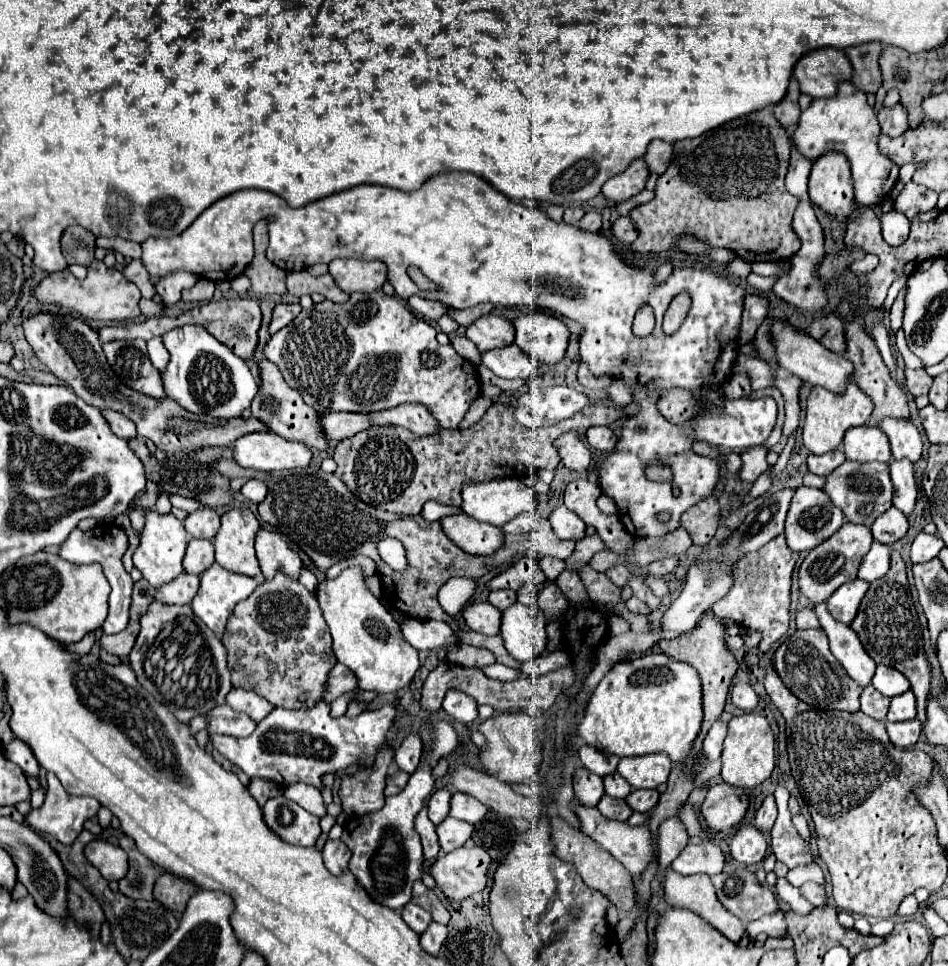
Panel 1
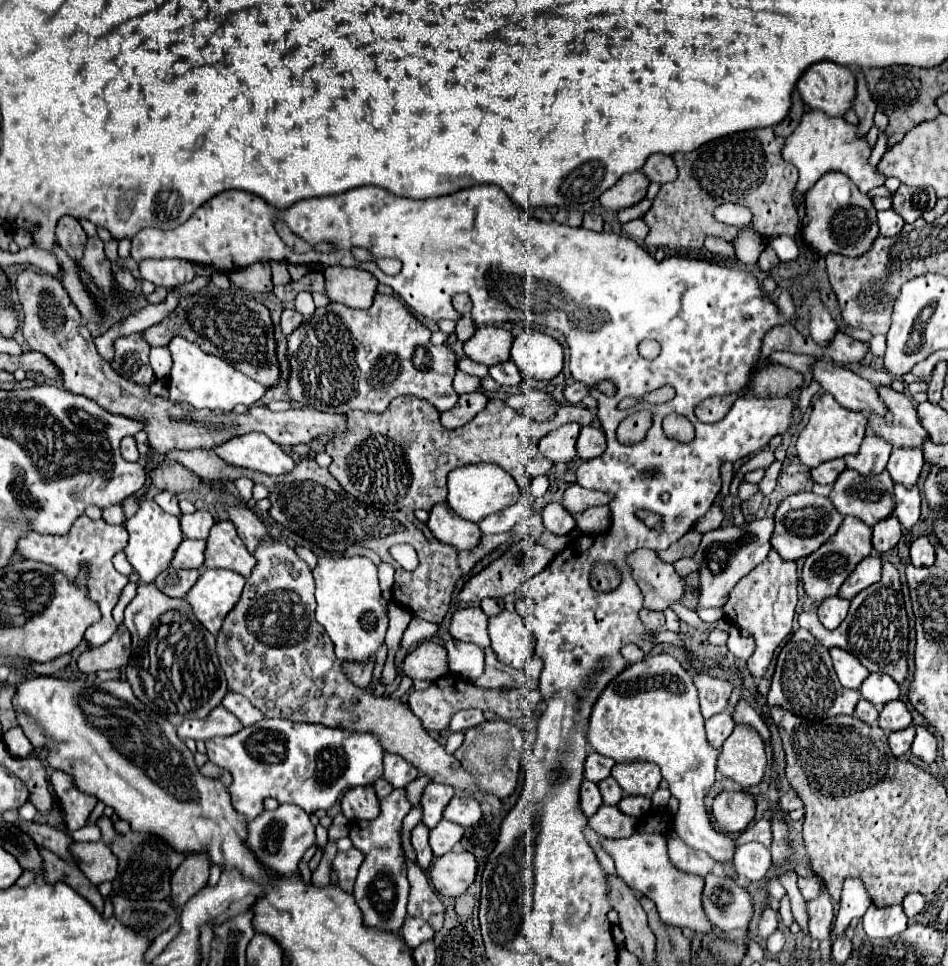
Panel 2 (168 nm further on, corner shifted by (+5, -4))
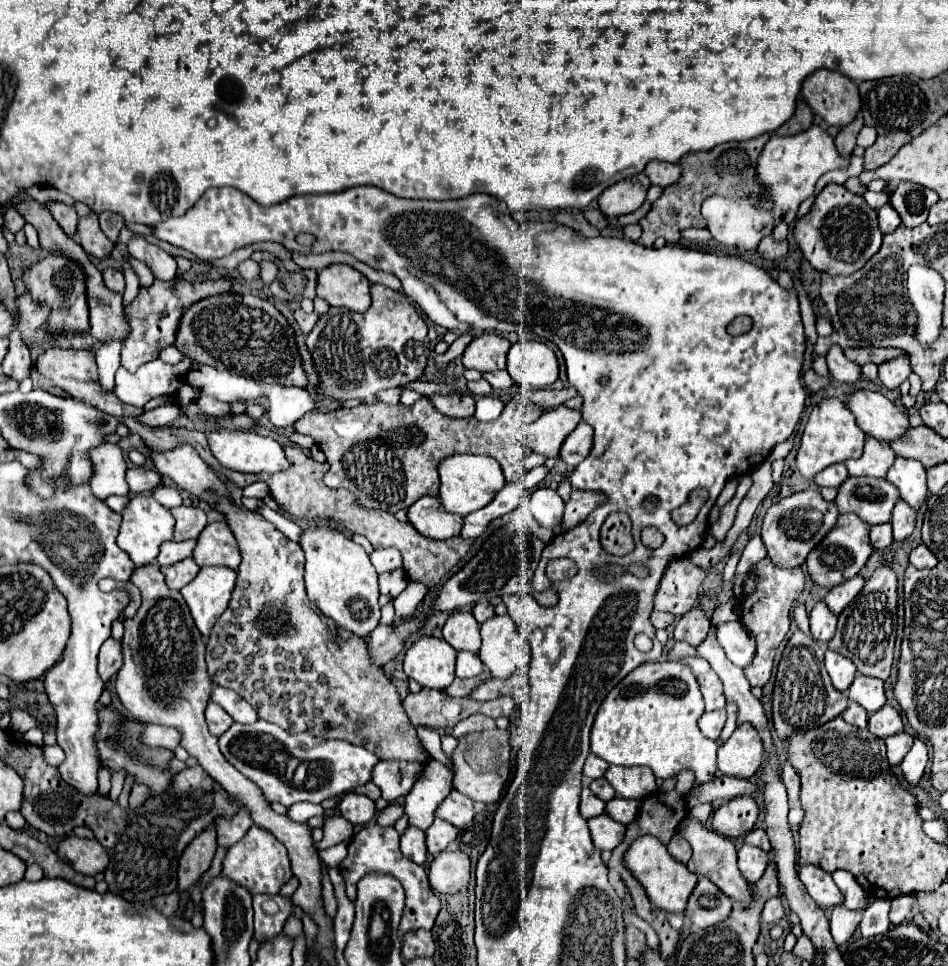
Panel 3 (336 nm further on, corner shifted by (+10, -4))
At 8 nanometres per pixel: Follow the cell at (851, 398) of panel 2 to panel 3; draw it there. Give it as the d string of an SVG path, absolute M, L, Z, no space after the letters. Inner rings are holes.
M854 389L846 395L846 407L856 417L858 427L876 439L892 441L910 427L908 419L880 391Z

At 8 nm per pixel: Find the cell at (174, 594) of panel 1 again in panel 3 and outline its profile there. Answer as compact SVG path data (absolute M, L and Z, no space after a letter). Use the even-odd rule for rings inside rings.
M184 559L176 565L170 565L170 567L160 567L160 571L164 573L164 579L166 579L166 585L168 589L182 589L184 585L188 585L200 571L200 567L192 561L192 559Z

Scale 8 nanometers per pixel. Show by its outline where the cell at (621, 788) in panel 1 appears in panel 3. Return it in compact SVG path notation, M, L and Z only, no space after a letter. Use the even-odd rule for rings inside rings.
M596 779L596 781L592 781L592 783L590 783L590 791L592 791L596 797L600 797L602 801L610 801L610 799L614 797L614 789L612 789L612 785L610 785L606 779Z

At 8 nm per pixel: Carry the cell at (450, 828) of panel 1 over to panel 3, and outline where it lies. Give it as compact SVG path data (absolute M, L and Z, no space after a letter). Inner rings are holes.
M436 819L430 829L426 831L426 845L428 845L428 853L432 857L436 857L440 851L446 849L448 843L452 843L458 835L458 829L454 825L450 825L448 821Z

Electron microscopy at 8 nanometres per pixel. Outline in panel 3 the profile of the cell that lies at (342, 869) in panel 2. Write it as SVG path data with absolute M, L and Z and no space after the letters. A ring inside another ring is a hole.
M370 823L366 827L362 827L350 841L348 845L348 855L344 857L344 861L340 863L340 873L346 881L346 895L354 901L356 899L356 883L360 881L360 877L364 873L370 871L380 871L380 873L392 873L404 887L406 891L406 907L402 913L402 923L400 923L400 931L412 931L412 929L432 929L434 919L440 911L440 899L436 897L436 893L430 889L428 883L428 875L426 869L422 865L416 865L412 861L408 861L402 853L400 853L400 835L396 833L394 827L382 827L378 823Z

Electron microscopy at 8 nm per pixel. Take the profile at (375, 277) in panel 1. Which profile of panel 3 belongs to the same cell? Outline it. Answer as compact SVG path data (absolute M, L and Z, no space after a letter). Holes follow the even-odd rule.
M328 265L318 273L318 297L334 307L364 313L370 307L370 283L350 265Z

